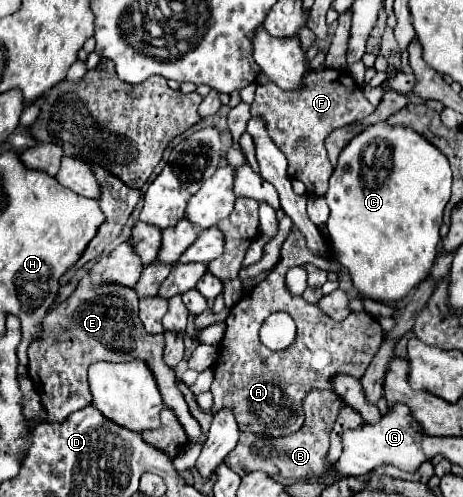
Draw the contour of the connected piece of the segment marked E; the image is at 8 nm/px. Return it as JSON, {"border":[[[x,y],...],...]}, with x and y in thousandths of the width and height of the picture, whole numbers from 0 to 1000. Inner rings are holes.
{"border":[[[194,553],[177,557],[164,586],[117,618],[99,642],[91,662],[91,682],[73,686],[60,698],[60,755],[73,767],[73,783],[82,787],[91,815],[104,831],[108,851],[138,847],[151,831],[173,827],[194,815],[194,783],[186,767],[186,746],[207,726],[238,730],[272,730],[302,722],[320,738],[328,738],[328,755],[337,759],[337,775],[346,783],[350,807],[371,831],[380,831],[389,855],[410,891],[441,891],[441,871],[432,867],[428,847],[410,835],[406,815],[384,787],[376,746],[354,734],[354,674],[324,674],[311,666],[298,642],[298,598],[289,581],[263,573],[199,573]]]}

